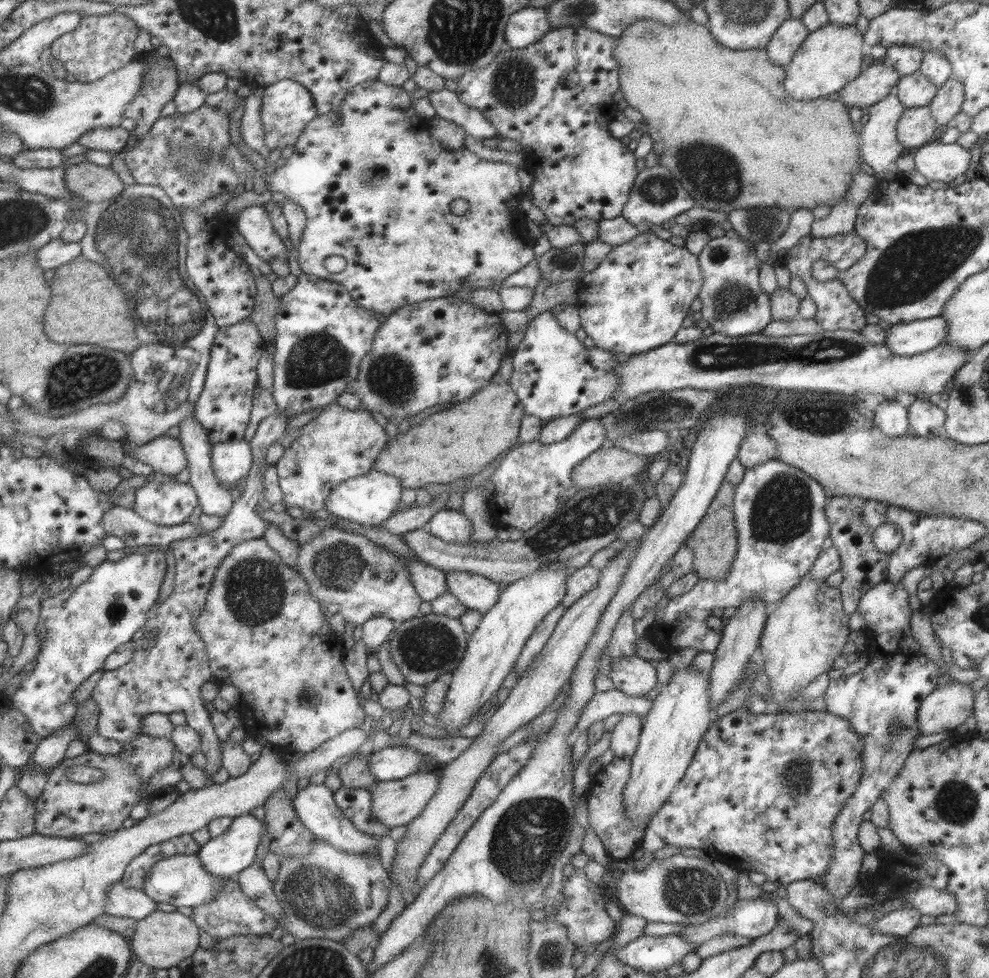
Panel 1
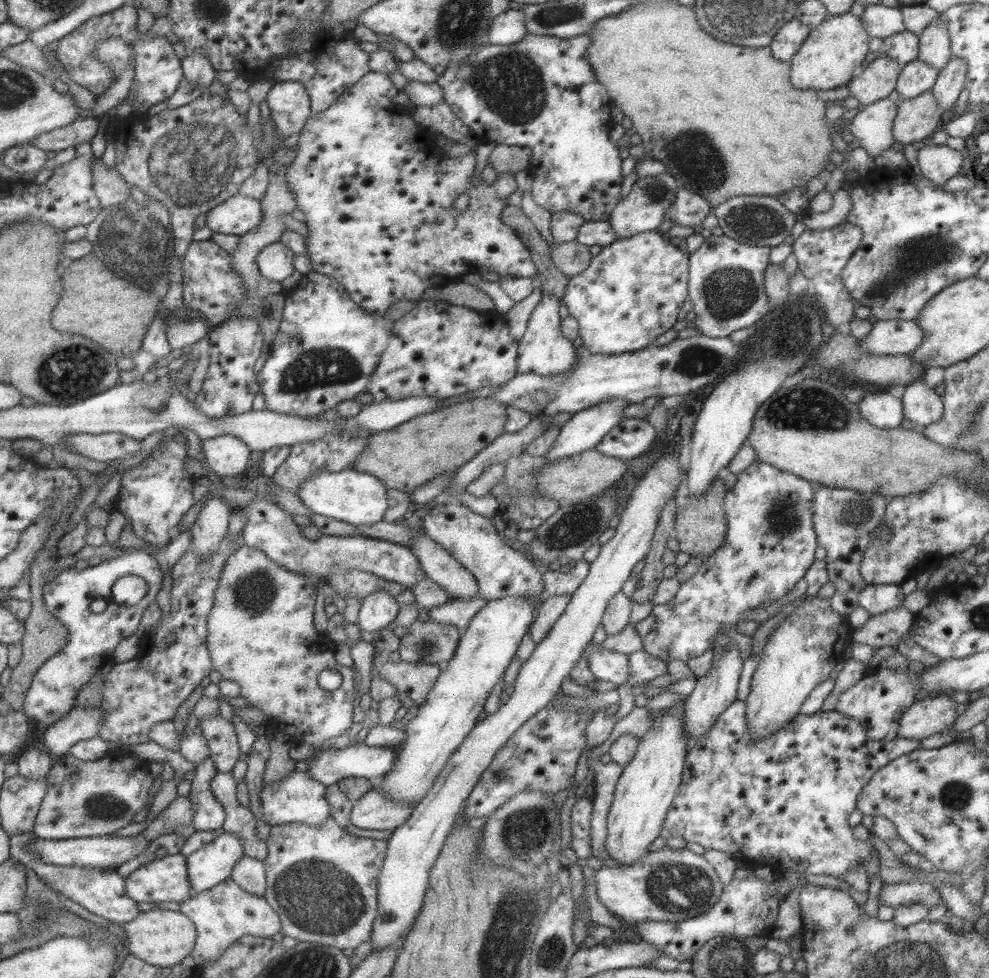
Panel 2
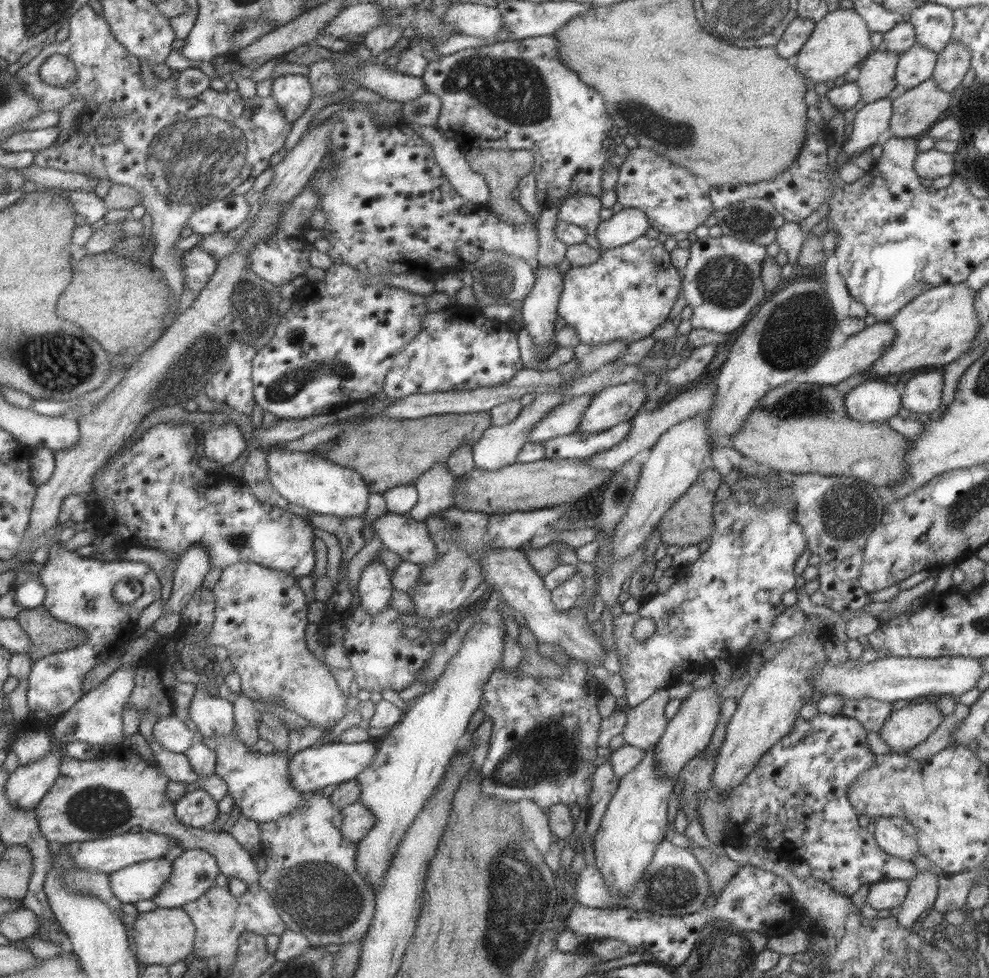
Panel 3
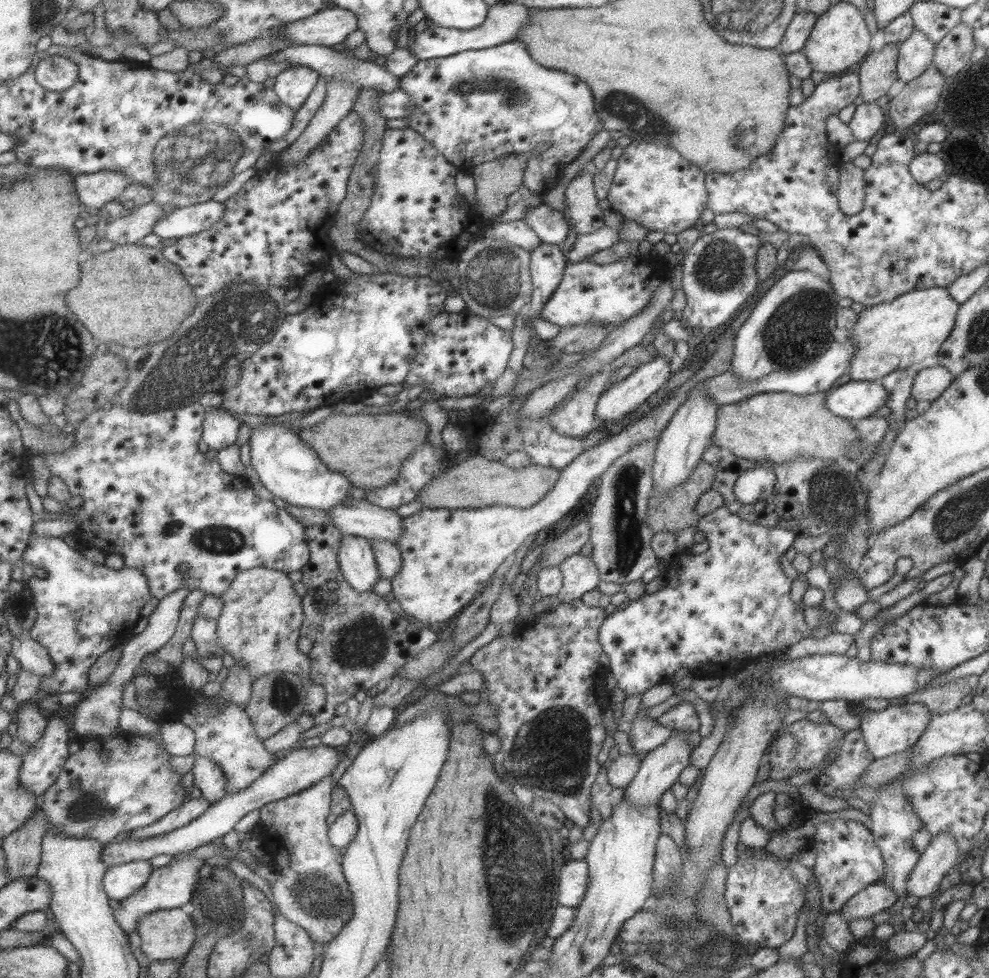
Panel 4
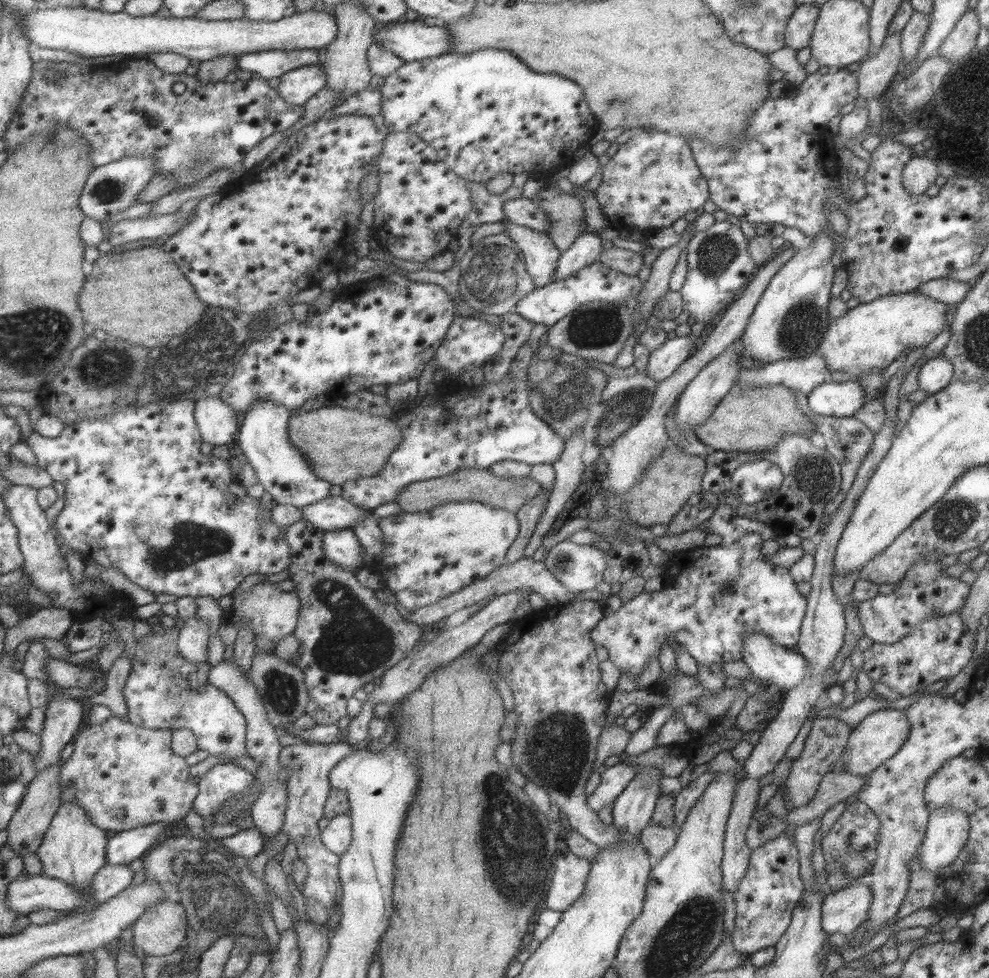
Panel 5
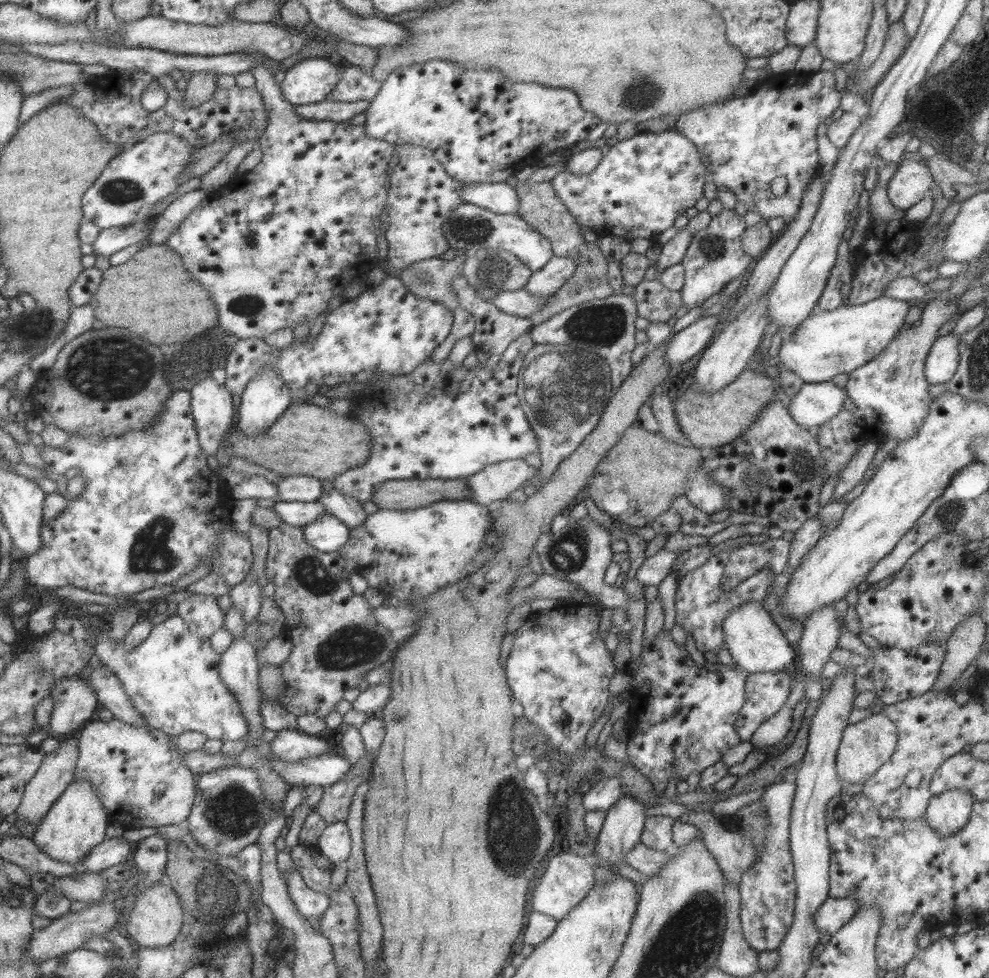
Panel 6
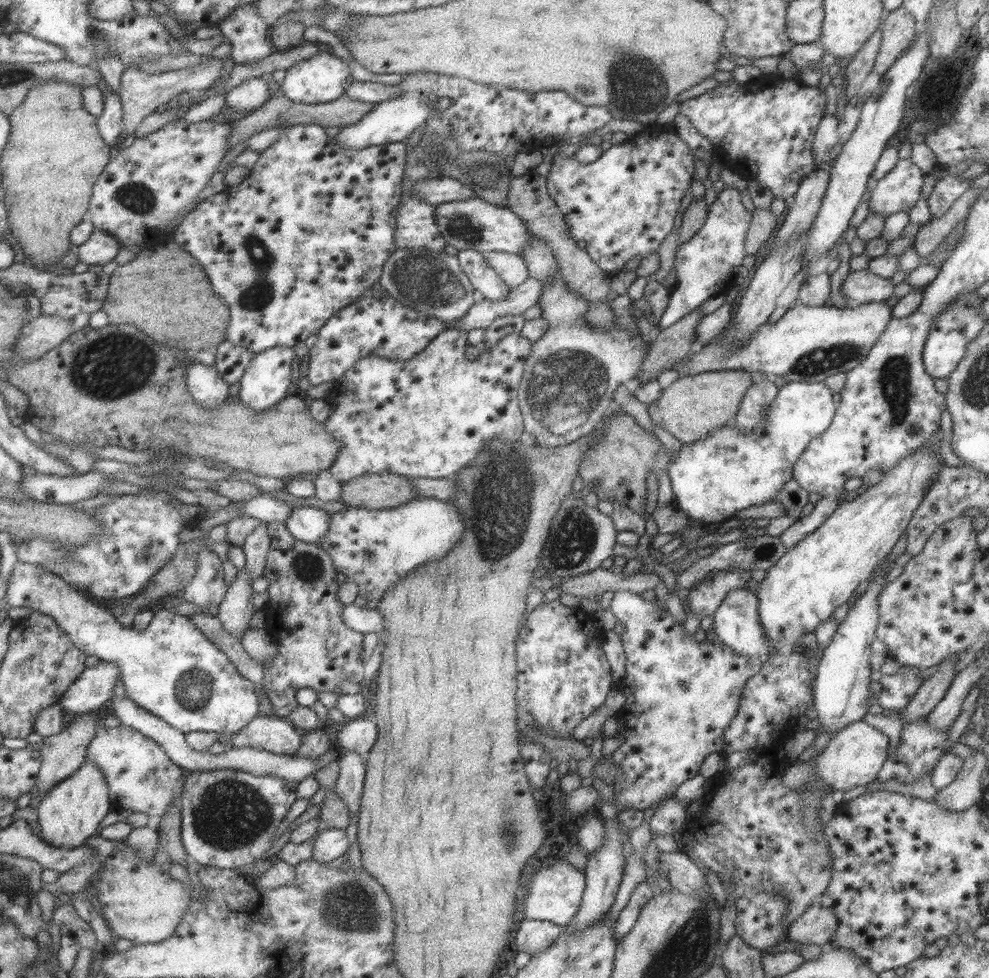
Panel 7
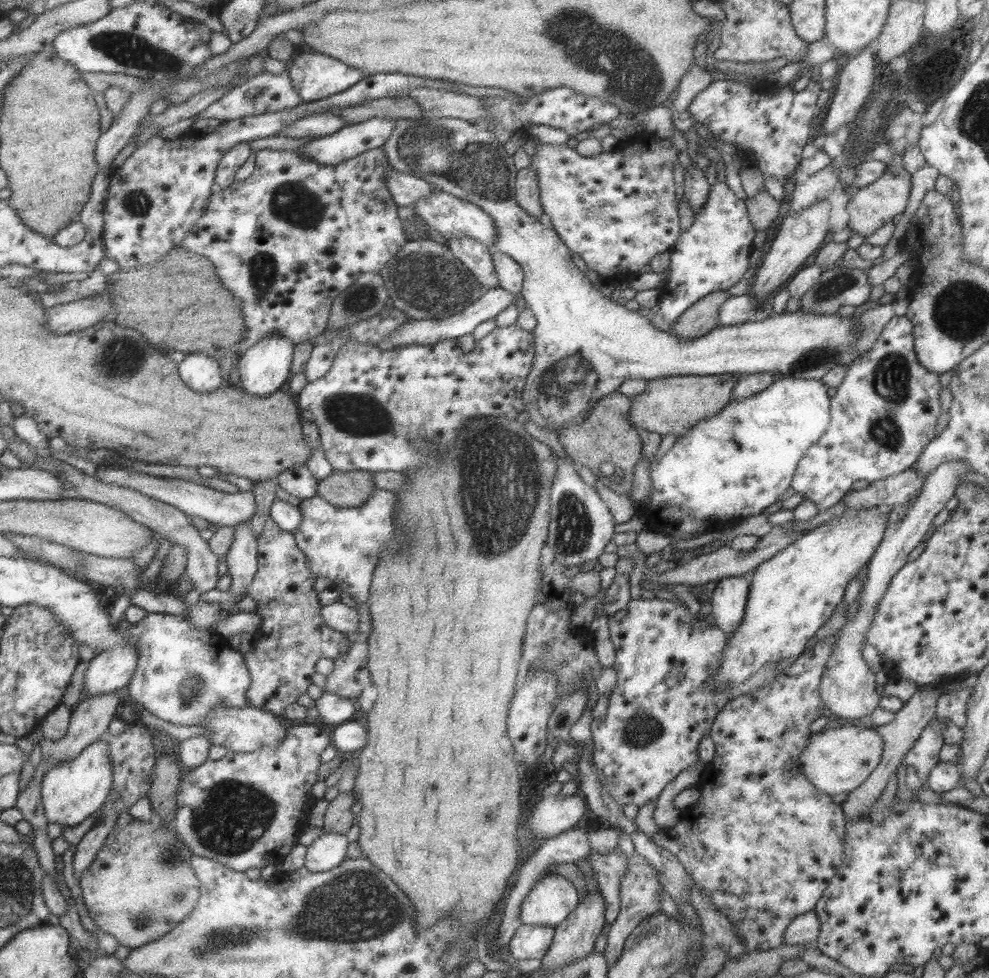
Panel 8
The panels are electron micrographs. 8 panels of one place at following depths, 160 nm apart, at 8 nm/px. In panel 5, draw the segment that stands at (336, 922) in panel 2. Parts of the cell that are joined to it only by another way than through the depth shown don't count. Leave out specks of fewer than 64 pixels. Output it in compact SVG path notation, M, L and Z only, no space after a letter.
M334 740L332 743L306 742L291 744L280 749L278 763L288 768L286 778L286 809L282 824L282 833L285 833L287 843L297 848L297 858L307 868L307 877L303 881L301 894L305 899L315 899L328 915L333 914L332 908L341 904L341 882L338 878L340 858L329 853L321 843L320 830L317 826L322 817L324 802L326 801L331 785L328 779L333 765L351 753L350 745L343 740Z

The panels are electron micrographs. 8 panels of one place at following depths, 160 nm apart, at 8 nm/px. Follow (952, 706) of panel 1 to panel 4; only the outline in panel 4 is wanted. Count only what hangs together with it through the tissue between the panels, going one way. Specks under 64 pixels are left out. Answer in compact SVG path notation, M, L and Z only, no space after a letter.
M922 702L903 703L900 706L887 705L882 710L865 711L860 716L858 729L861 731L866 750L874 759L878 759L910 748L923 732L929 717L930 710Z

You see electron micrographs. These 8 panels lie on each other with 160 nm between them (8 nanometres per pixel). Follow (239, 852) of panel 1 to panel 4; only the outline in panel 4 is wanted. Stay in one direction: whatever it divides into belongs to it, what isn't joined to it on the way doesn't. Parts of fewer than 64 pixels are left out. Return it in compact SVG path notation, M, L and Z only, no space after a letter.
M177 856L165 864L165 866L153 869L153 872L147 878L147 882L137 892L133 892L133 894L119 901L119 908L114 910L117 925L123 932L132 933L133 930L136 930L138 920L144 915L161 910L180 908L189 902L192 891L199 887L206 869L207 867L202 860L196 860L191 856L182 859Z

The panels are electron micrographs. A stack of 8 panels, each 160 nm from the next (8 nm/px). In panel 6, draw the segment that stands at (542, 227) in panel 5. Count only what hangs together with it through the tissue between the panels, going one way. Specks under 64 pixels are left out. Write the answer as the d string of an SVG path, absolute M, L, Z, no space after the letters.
M505 181L498 183L464 183L458 192L462 202L473 204L497 214L516 214L515 189Z

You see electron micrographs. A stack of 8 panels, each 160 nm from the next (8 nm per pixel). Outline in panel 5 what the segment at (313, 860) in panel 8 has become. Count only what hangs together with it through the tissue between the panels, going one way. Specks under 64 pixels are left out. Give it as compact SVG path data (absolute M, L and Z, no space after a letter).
M348 813L328 819L325 828L320 831L320 838L329 853L341 857L347 851L352 838L352 820Z

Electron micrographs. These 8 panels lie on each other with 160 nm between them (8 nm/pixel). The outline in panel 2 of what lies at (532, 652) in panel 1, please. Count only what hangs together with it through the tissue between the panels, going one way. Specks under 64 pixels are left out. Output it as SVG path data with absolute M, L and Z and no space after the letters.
M555 595L543 599L537 609L535 618L528 628L530 638L534 644L539 644L546 636L546 632L549 632L553 623L559 618L563 610L567 608L569 599L569 595Z

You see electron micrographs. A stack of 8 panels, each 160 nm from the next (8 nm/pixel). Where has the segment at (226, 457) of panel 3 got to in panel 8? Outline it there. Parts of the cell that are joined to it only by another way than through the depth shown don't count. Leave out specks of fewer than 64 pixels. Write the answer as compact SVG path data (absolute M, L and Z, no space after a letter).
M187 354L177 364L177 372L181 380L197 392L211 392L225 384L218 362L203 354Z

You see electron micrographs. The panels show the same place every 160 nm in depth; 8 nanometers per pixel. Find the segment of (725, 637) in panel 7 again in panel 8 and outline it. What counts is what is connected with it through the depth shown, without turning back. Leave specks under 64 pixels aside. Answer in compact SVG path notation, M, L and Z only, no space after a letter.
M744 575L720 578L710 597L711 611L715 624L725 637L740 623L747 600L749 581Z

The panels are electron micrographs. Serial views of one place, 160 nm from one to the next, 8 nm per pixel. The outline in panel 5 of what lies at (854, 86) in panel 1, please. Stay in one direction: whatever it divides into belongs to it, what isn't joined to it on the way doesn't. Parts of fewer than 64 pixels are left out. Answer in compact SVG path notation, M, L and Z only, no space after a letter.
M900 32L886 35L877 54L863 59L856 71L858 96L867 101L878 98L903 66Z

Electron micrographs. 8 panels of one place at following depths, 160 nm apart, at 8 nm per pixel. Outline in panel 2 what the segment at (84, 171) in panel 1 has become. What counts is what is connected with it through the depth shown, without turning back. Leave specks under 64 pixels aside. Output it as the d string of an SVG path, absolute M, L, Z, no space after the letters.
M100 158L93 159L89 166L93 173L92 190L101 208L130 201L129 184L118 175L115 168L109 170L103 166Z

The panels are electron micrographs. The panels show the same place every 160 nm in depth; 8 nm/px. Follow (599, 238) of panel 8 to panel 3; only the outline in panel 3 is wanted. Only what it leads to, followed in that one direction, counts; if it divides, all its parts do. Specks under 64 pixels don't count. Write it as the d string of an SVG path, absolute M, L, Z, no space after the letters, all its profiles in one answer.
M645 147L628 150L614 187L617 204L646 214L649 227L658 230L662 238L677 232L693 231L713 212L708 189L692 172L671 164L665 156L659 156L658 152Z

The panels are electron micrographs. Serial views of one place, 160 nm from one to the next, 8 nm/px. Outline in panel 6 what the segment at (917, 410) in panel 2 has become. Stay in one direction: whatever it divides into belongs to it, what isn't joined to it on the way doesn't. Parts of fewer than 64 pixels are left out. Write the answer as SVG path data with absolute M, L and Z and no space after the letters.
M952 331L937 335L931 344L924 362L924 376L927 384L947 383L956 372L961 336Z

